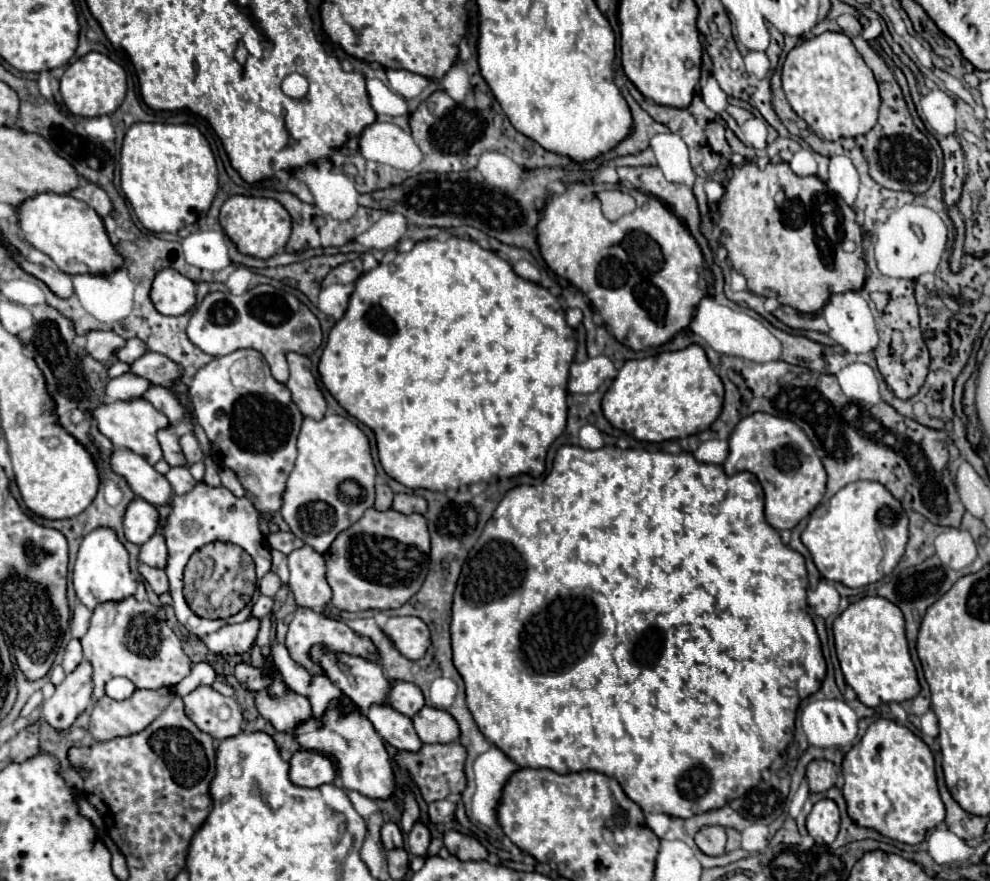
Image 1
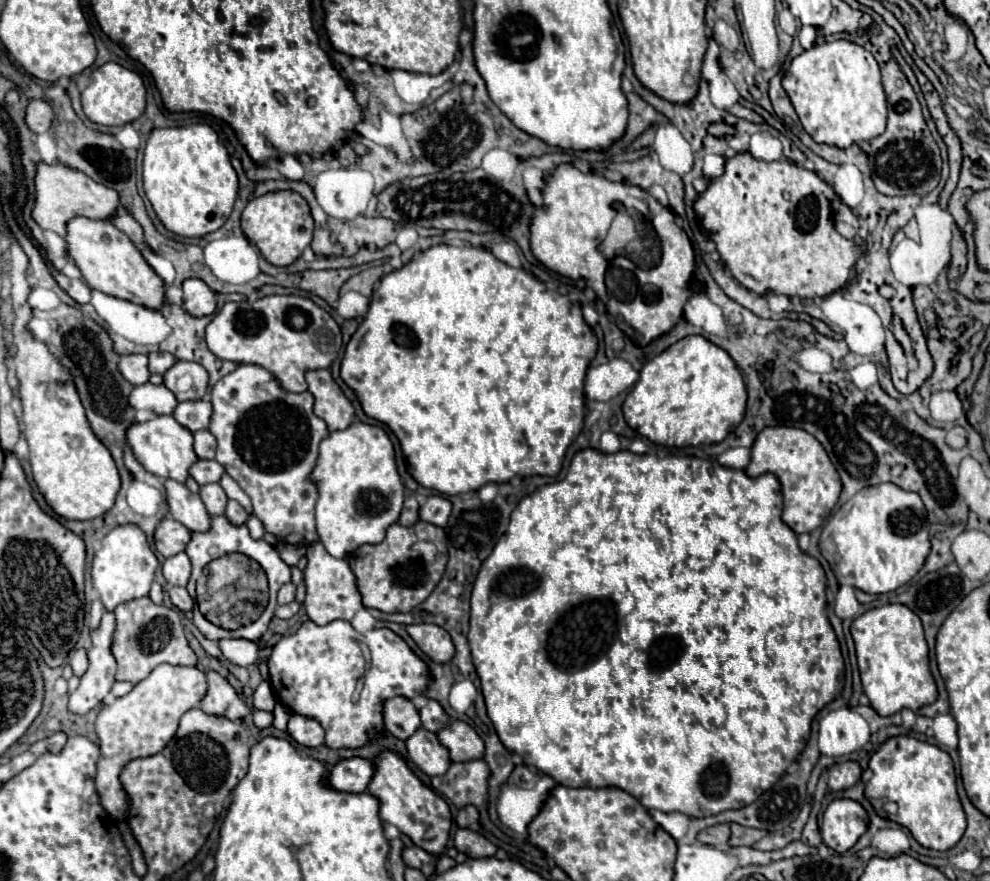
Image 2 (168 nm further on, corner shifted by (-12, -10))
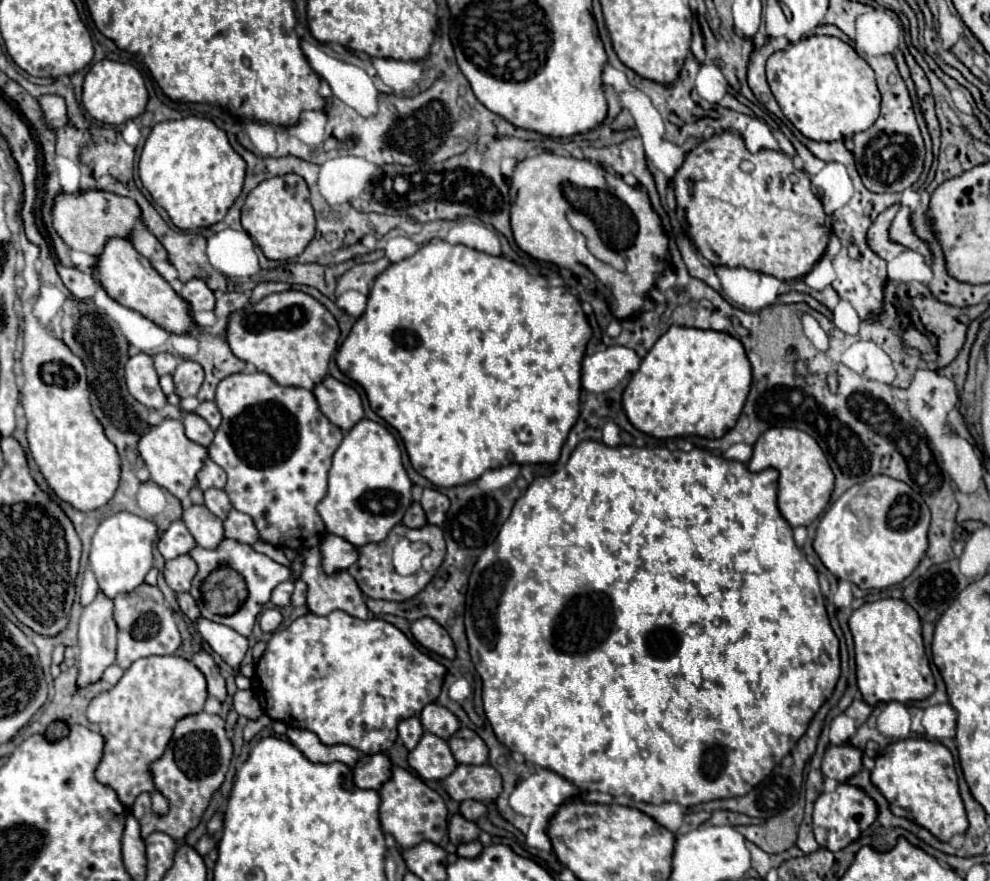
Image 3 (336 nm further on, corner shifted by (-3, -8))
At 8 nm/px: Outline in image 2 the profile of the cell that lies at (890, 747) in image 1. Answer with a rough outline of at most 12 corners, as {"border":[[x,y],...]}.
{"border":[[911,736],[871,758],[865,796],[925,848],[967,820],[947,752]]}

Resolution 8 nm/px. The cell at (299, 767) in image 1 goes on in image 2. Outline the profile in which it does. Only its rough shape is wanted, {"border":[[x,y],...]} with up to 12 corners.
{"border":[[367,758],[341,760],[327,784],[341,792],[365,792],[375,766]]}

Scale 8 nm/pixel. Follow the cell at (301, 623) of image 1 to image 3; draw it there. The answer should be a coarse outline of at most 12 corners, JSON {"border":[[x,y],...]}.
{"border":[[334,610],[276,630],[252,692],[322,744],[378,754],[442,664]]}

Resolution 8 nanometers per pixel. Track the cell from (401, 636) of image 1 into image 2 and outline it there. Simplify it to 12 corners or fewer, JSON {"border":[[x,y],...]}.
{"border":[[411,624],[409,636],[433,662],[449,662],[455,646],[437,624]]}

